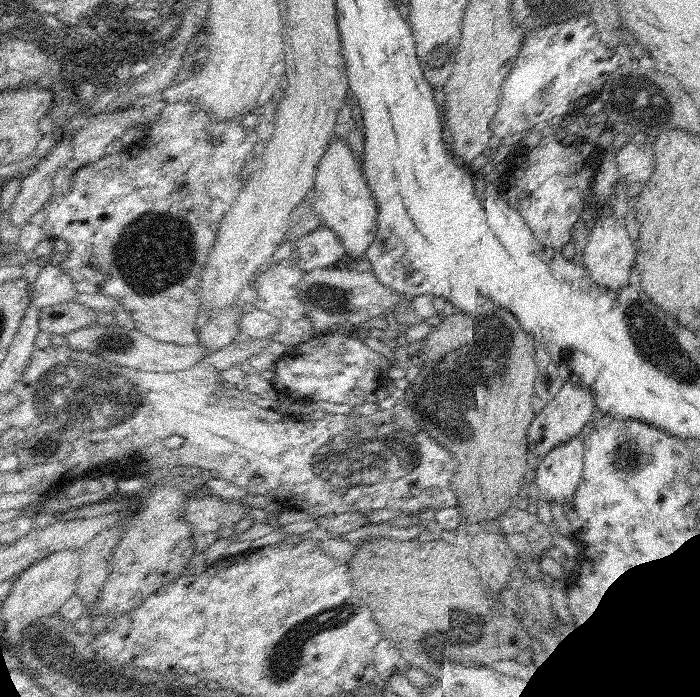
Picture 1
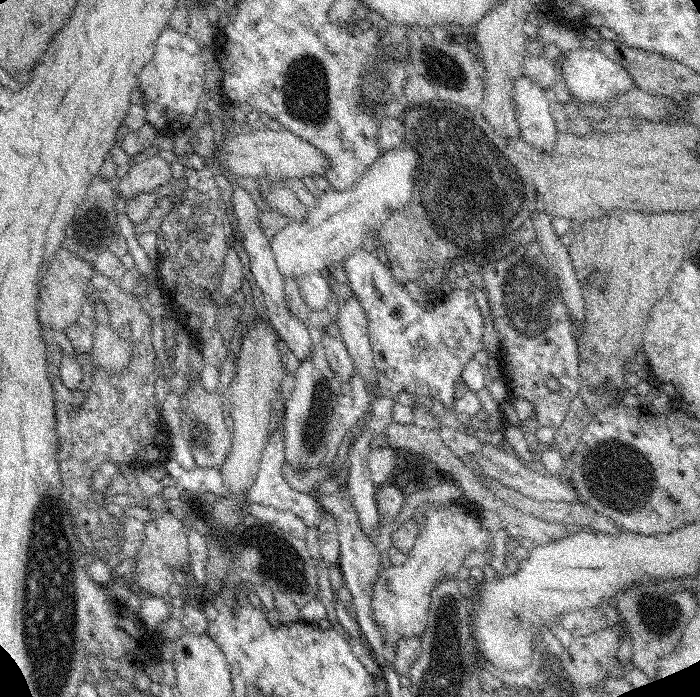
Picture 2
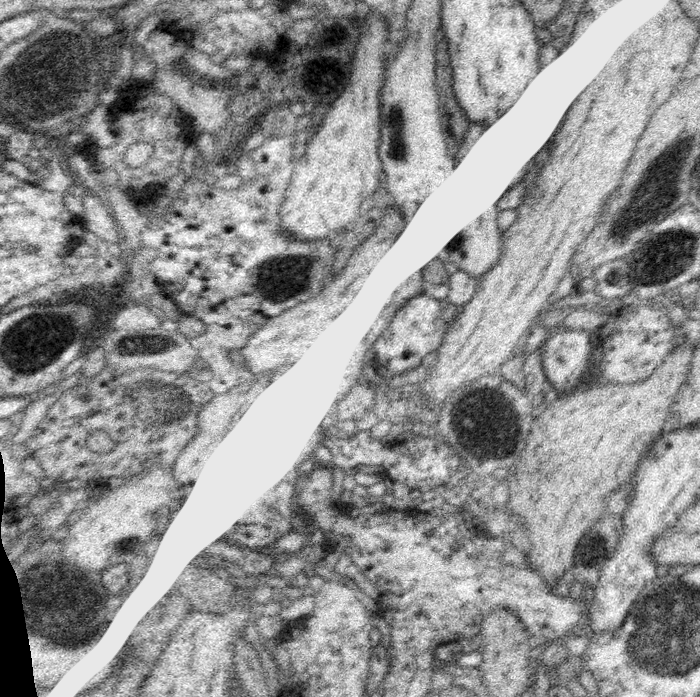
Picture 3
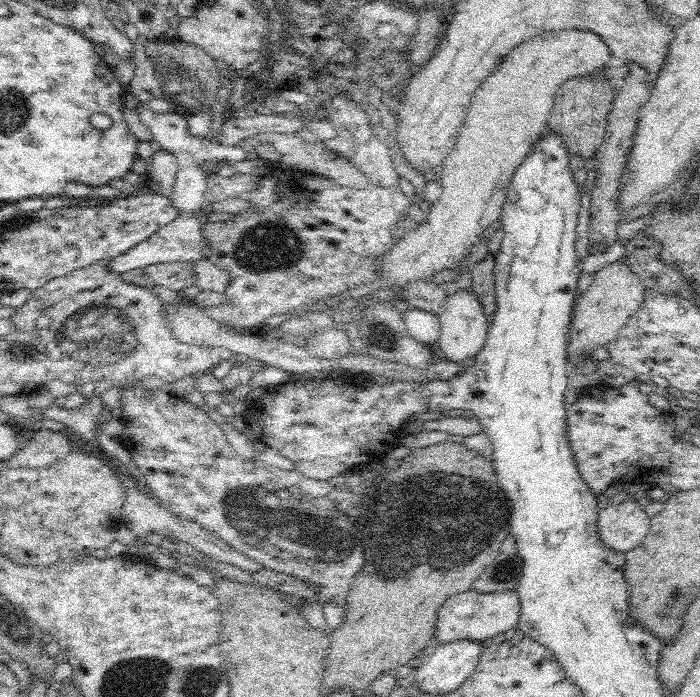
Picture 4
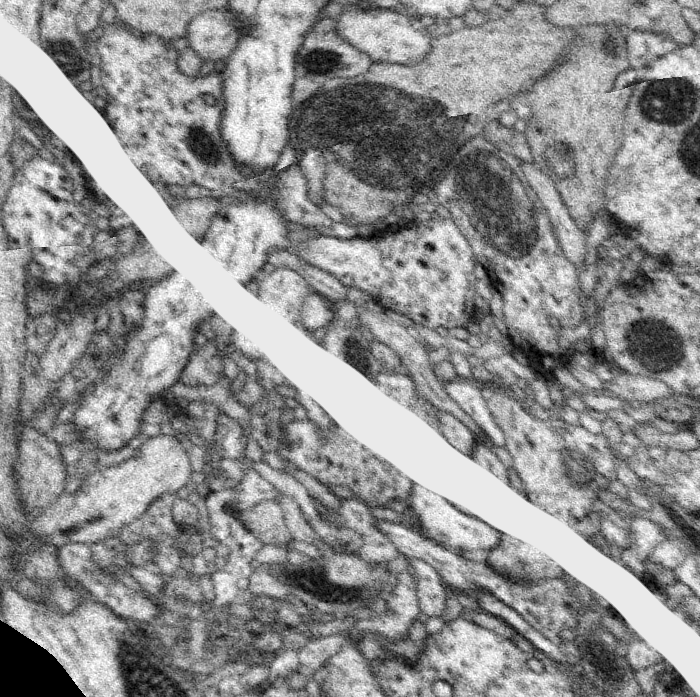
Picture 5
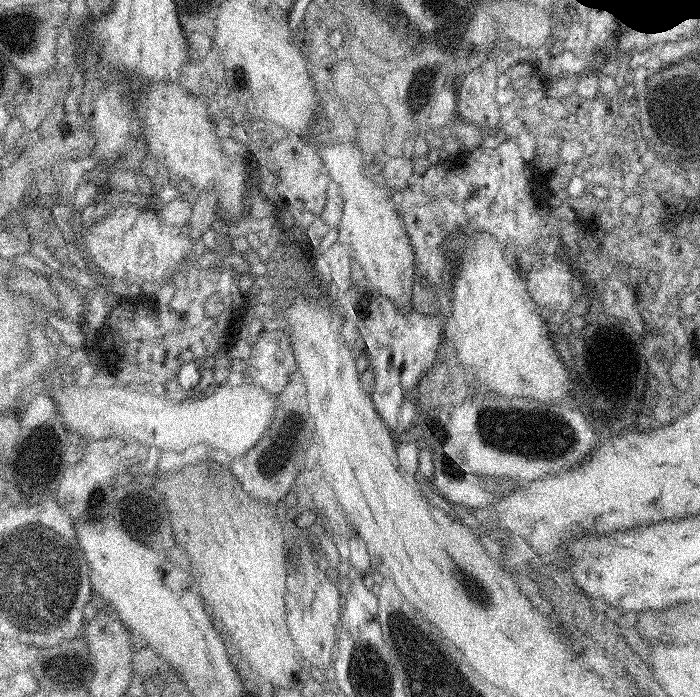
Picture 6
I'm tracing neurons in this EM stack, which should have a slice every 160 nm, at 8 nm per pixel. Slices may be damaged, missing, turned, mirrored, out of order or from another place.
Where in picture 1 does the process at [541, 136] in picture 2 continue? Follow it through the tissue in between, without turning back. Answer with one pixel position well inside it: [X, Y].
[566, 414]

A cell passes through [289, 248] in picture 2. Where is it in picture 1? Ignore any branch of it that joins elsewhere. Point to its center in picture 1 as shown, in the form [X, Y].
[341, 192]

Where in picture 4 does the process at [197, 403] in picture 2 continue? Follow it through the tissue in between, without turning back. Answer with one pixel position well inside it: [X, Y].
[300, 155]

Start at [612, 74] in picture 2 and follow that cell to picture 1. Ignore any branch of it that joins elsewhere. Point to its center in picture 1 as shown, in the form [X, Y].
[559, 477]

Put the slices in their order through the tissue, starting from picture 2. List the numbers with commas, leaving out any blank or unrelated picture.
2, 5, 4, 1, 3, 6

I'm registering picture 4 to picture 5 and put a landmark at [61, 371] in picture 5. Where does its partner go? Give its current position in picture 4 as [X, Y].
[591, 230]

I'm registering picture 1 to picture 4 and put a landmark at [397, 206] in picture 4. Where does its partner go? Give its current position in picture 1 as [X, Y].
[251, 142]

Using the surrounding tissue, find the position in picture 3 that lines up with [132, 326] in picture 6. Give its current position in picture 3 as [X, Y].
[415, 610]

